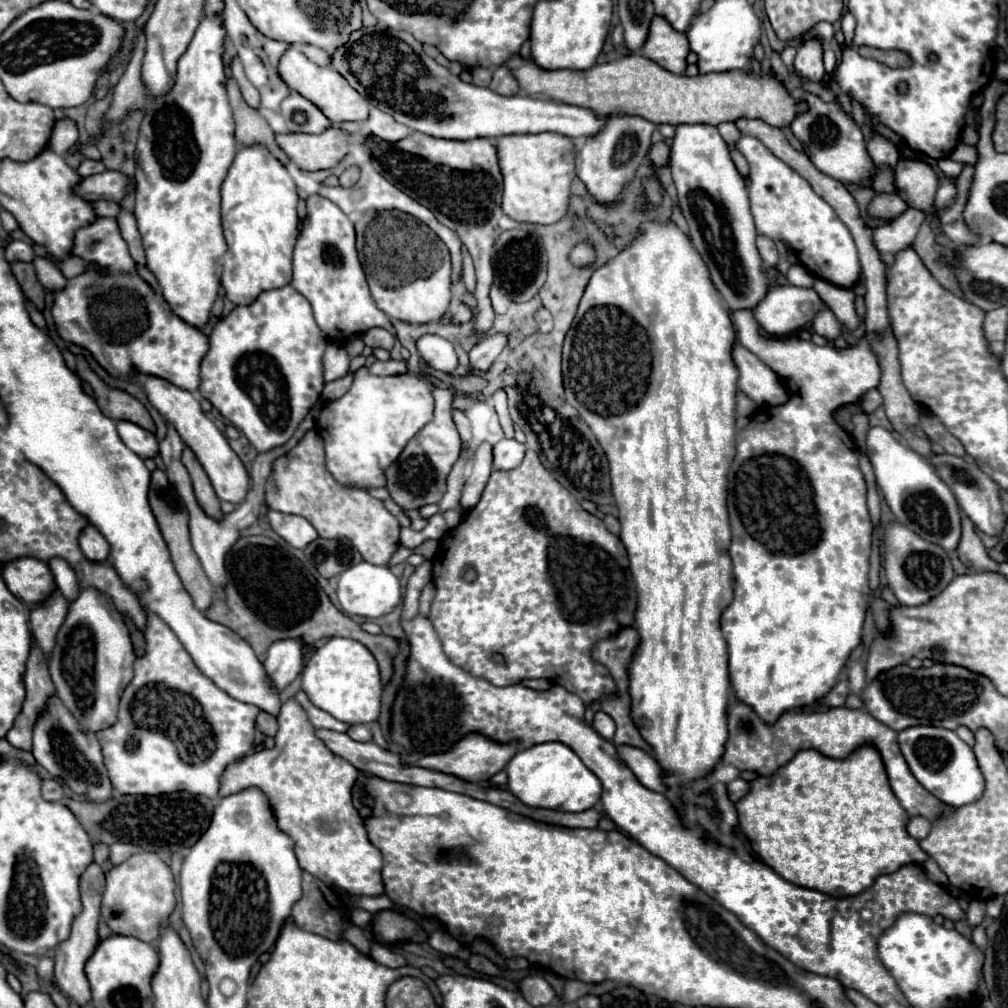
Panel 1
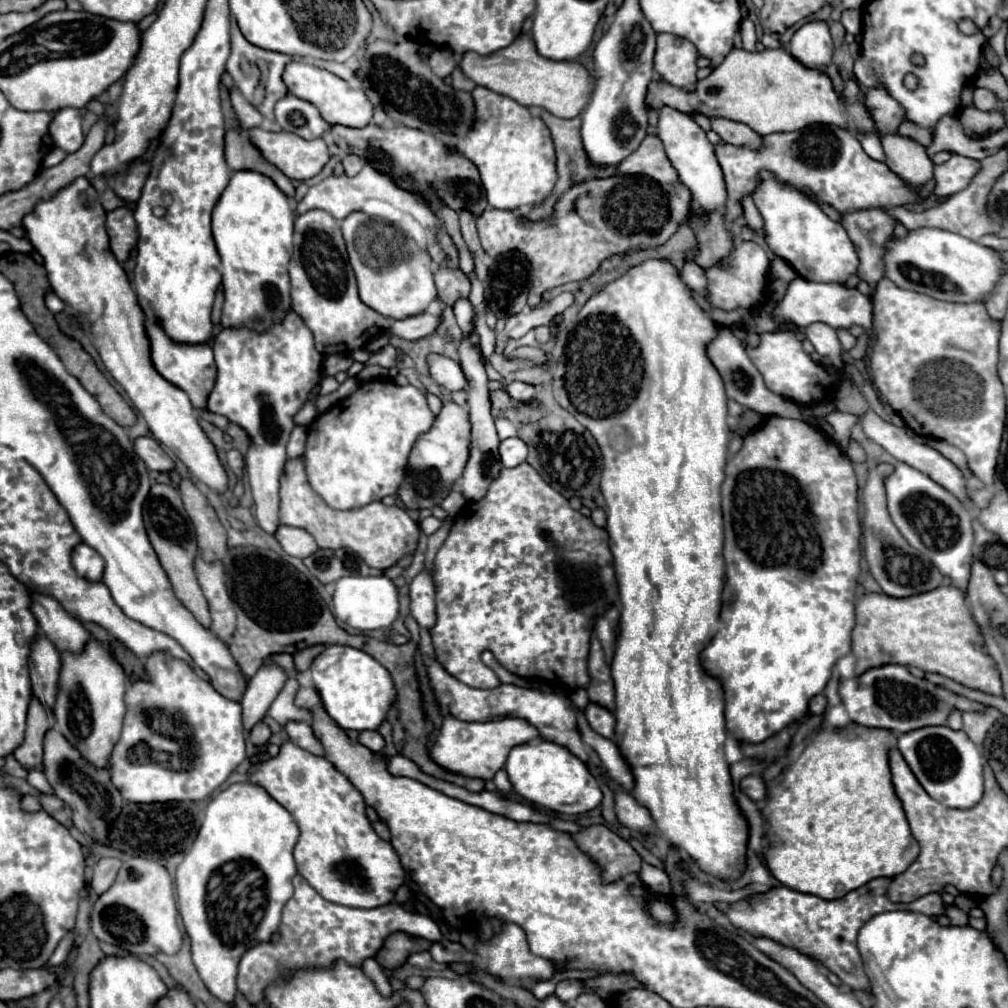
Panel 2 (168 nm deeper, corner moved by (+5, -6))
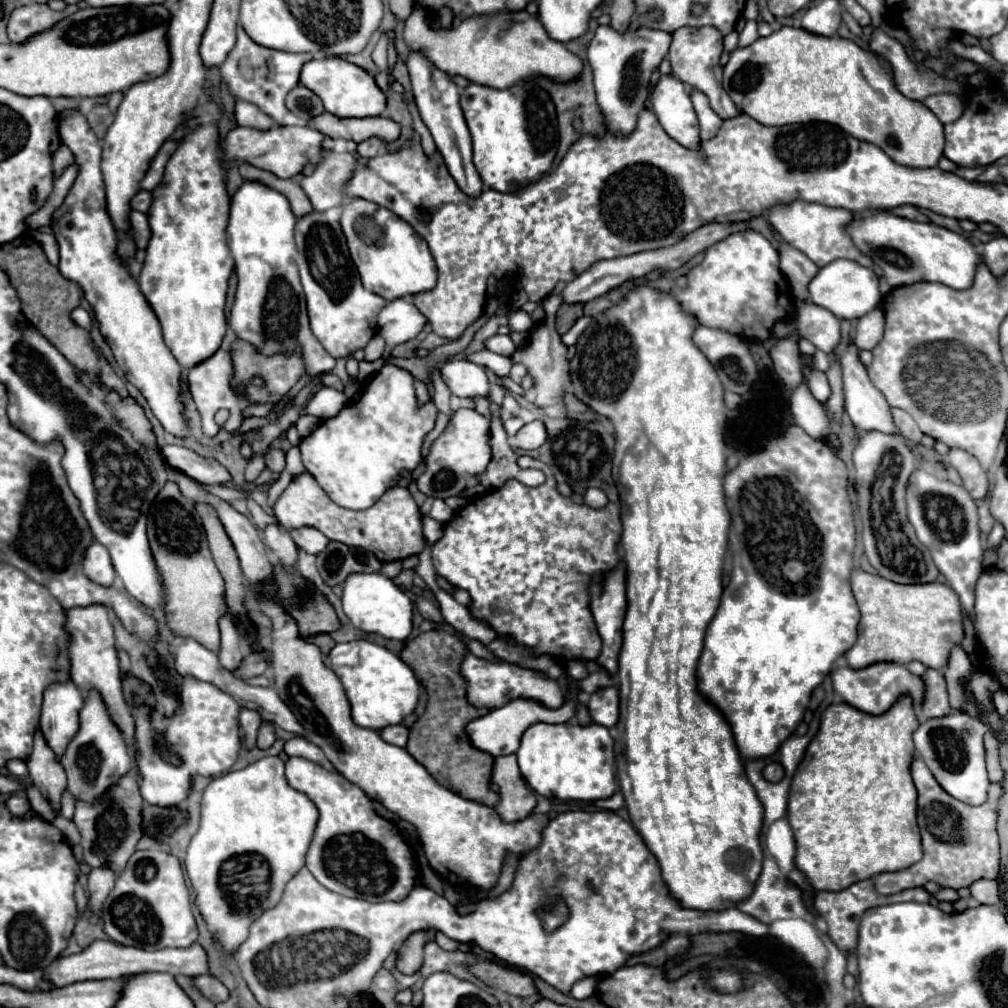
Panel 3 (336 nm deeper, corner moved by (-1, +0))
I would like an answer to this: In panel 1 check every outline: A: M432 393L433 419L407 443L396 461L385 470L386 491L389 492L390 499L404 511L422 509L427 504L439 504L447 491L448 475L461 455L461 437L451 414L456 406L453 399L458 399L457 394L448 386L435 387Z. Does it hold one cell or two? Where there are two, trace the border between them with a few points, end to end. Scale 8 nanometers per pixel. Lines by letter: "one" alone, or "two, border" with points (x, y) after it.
A: one

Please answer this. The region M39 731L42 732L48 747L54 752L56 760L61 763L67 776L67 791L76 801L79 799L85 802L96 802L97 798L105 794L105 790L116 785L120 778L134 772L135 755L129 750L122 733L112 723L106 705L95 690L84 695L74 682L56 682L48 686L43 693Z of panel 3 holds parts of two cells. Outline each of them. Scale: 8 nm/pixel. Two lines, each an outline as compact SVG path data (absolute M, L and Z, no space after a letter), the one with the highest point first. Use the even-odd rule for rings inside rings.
M56 682L43 693L39 731L58 761L76 736L84 702L85 696L74 682Z
M91 690L84 696L85 702L79 713L79 729L59 762L66 773L67 791L72 794L72 798L93 803L105 794L105 790L116 785L120 778L134 772L135 755L129 750L122 733L112 723L100 694Z

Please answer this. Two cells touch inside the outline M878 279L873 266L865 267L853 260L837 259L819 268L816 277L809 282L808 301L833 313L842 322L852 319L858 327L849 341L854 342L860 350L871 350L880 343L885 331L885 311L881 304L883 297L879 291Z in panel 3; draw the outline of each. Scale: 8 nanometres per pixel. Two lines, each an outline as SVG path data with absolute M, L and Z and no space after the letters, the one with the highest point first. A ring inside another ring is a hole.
M837 259L819 268L816 277L809 282L808 301L833 313L842 322L846 322L845 319L852 319L852 322L855 322L875 309L876 304L881 304L883 297L879 291L878 279L879 276L874 273L873 266L865 267L853 260Z
M876 304L876 308L866 313L855 321L856 333L849 341L854 342L860 350L871 350L880 343L885 331L885 311L882 304Z

